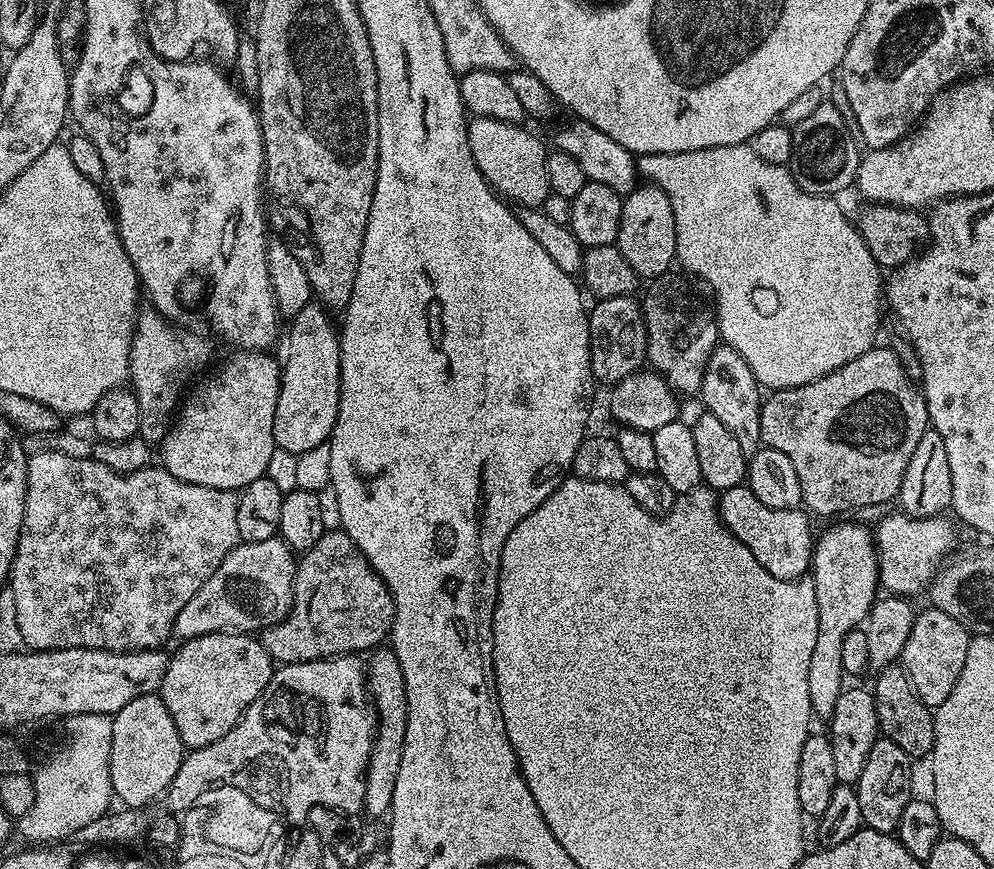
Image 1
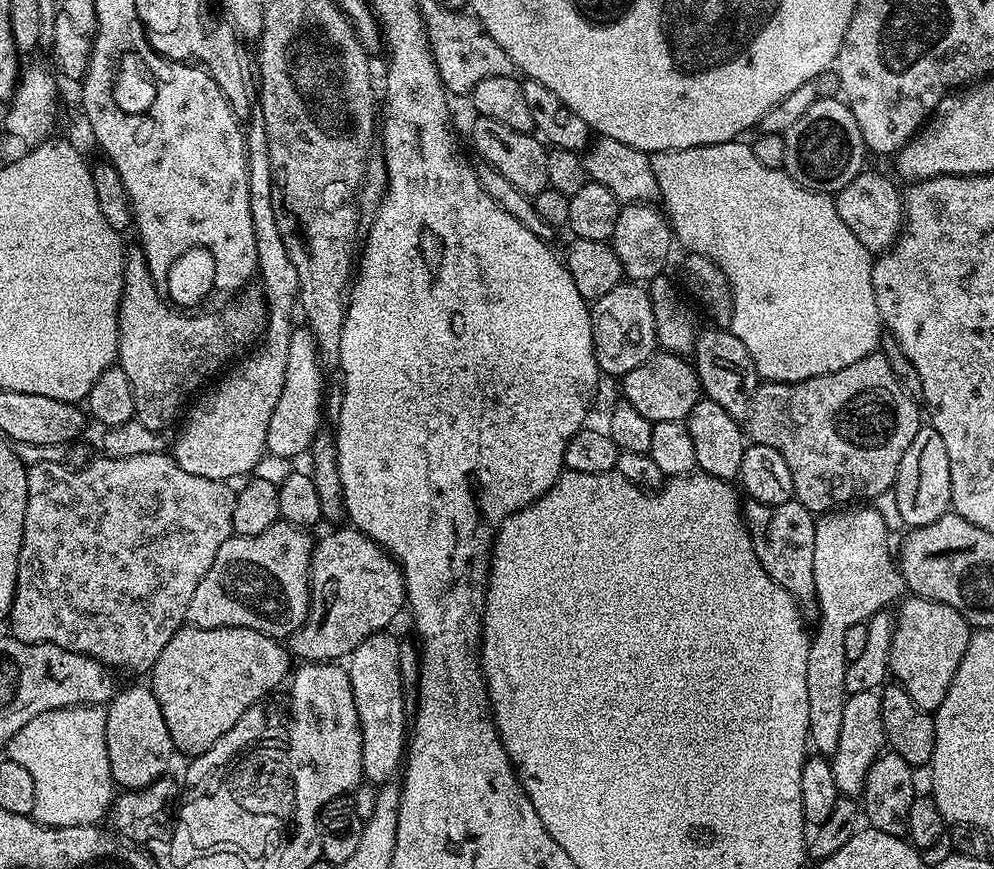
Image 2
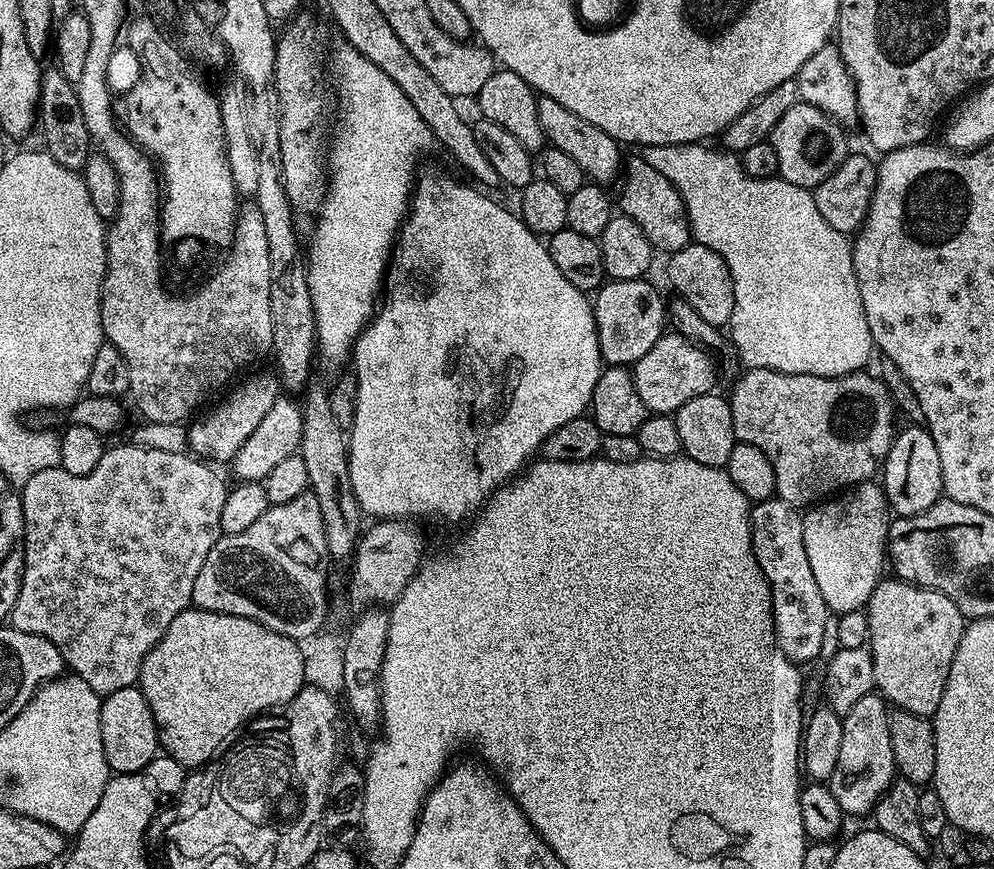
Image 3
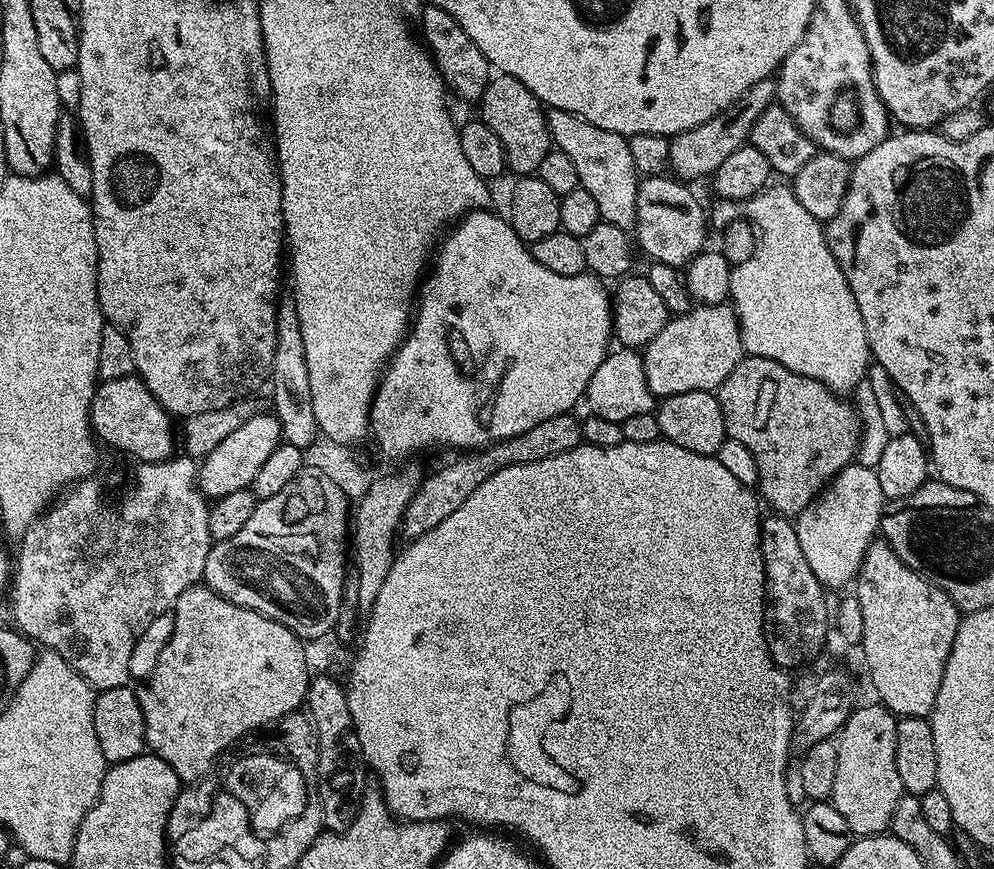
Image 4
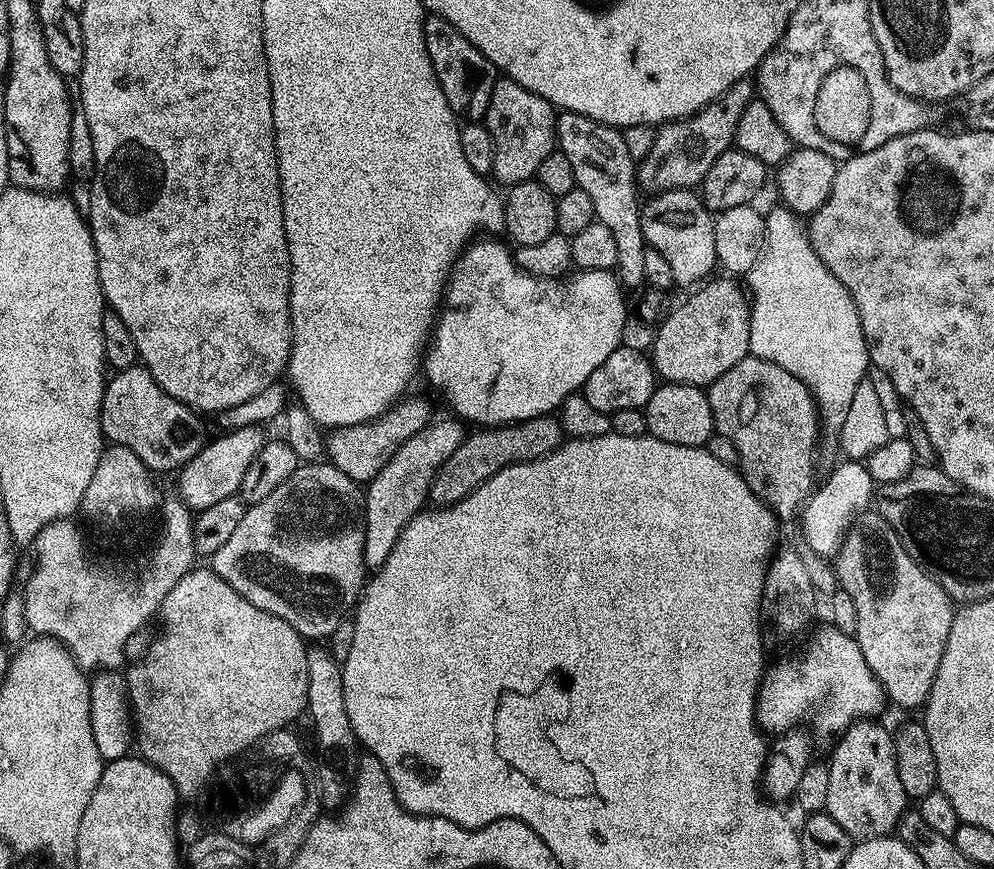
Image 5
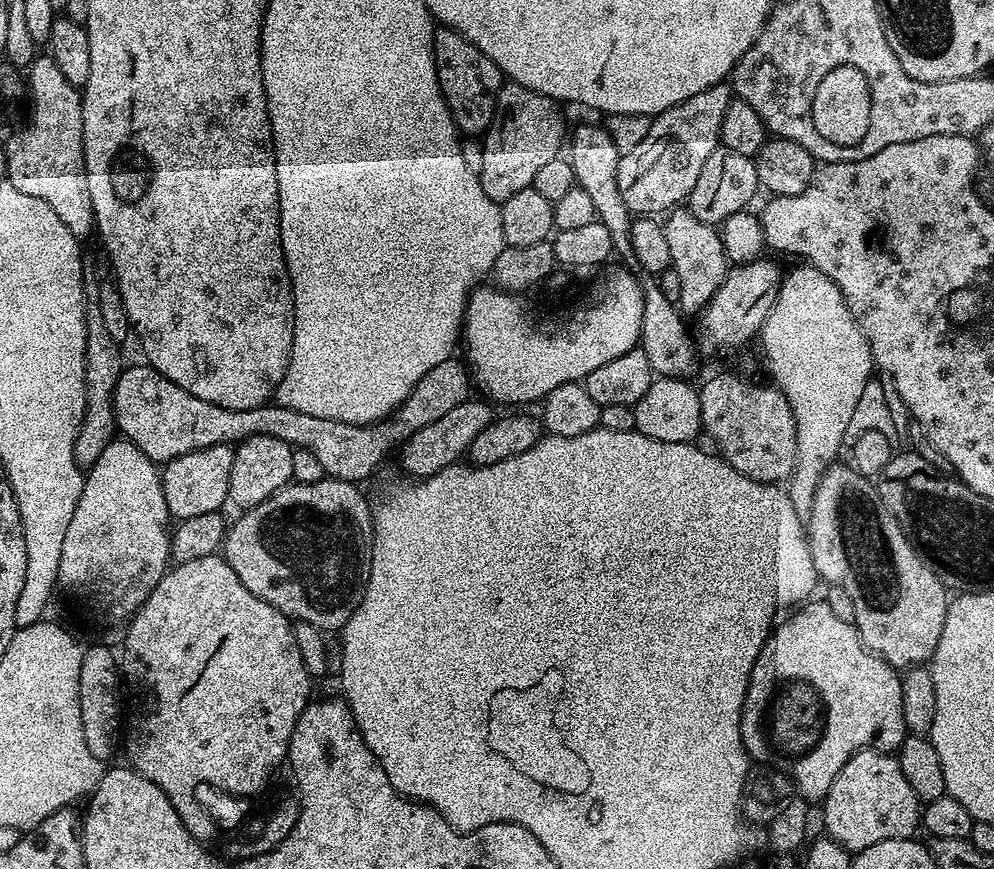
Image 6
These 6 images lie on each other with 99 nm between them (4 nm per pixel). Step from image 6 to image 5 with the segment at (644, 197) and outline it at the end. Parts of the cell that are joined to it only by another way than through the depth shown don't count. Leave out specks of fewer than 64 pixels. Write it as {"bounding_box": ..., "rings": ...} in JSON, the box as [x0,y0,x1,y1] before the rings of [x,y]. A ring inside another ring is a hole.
{"bounding_box":[636,78,753,194],"rings":[[[745,78],[734,82],[734,86],[726,89],[719,100],[712,101],[693,116],[663,125],[656,133],[654,146],[650,146],[646,158],[639,161],[636,169],[639,187],[643,191],[645,188],[648,194],[659,194],[676,188],[692,190],[703,185],[710,166],[714,166],[716,159],[733,147],[738,118],[742,118],[742,110],[746,110],[753,99],[753,81]]]}

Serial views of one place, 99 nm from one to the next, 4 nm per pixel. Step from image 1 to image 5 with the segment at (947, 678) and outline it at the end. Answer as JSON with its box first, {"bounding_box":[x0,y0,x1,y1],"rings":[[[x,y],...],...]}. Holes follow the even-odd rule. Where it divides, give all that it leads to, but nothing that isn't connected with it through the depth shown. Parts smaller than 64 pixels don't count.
{"bounding_box":[834,510,954,709],"rings":[[[876,510],[860,512],[849,524],[834,553],[834,571],[839,587],[854,600],[857,610],[856,641],[862,650],[862,658],[866,658],[866,666],[870,666],[878,678],[885,697],[900,708],[919,709],[927,701],[950,638],[954,615],[952,597],[942,590],[934,577],[918,566],[918,562],[914,562],[914,558],[910,558],[890,522],[886,522],[886,518]]]}

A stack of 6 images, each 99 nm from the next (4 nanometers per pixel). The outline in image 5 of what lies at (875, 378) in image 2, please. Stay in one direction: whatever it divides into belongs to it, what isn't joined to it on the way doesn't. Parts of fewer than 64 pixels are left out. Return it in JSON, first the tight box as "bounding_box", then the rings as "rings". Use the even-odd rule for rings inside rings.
{"bounding_box":[706,354,818,521],"rings":[[[749,354],[738,362],[738,366],[730,366],[722,378],[707,385],[706,391],[715,431],[734,442],[734,450],[738,450],[740,459],[738,471],[750,490],[754,490],[756,497],[763,500],[781,521],[790,519],[792,515],[795,517],[814,488],[812,455],[816,452],[818,413],[808,387],[794,378],[794,374],[782,370],[782,366]]]}

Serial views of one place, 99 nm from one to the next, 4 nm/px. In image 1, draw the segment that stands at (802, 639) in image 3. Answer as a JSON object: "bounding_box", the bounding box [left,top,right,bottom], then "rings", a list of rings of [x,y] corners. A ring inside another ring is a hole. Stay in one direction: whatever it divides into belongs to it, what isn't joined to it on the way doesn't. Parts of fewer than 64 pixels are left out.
{"bounding_box":[719,483,814,578],"rings":[[[747,483],[730,486],[719,493],[720,519],[724,525],[738,537],[750,551],[754,558],[767,572],[776,576],[784,576],[796,564],[795,575],[800,578],[807,577],[812,567],[812,554],[814,533],[808,525],[810,519],[807,511],[800,508],[787,508],[778,510],[758,502],[748,488]]]}

